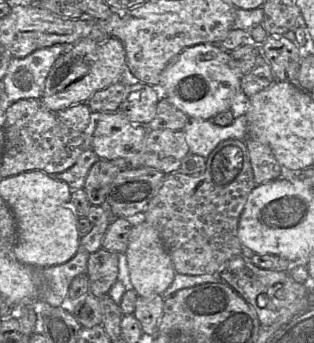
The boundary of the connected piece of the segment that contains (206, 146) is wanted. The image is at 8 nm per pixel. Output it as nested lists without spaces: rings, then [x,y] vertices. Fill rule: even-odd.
[[[246,114],[234,118],[228,126],[219,126],[211,119],[189,117],[183,128],[190,153],[207,158],[214,148],[228,139],[245,140],[247,137]]]

